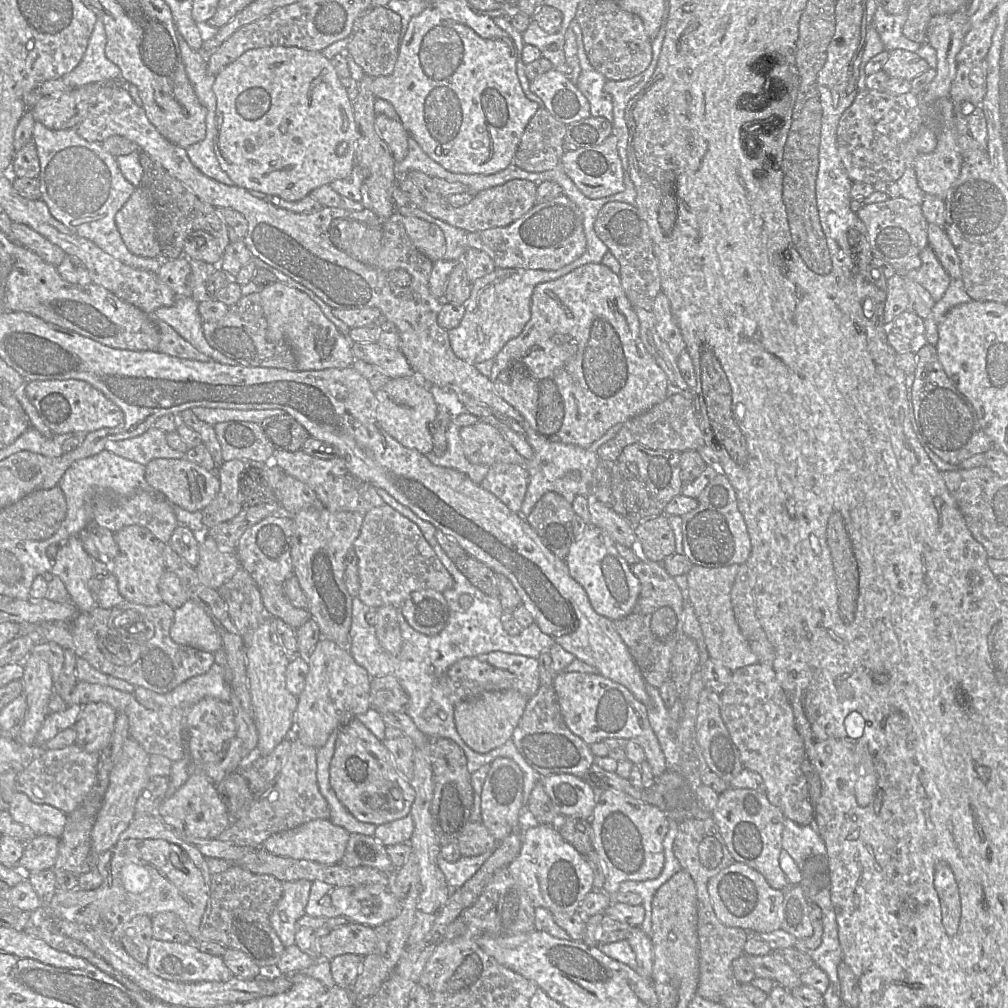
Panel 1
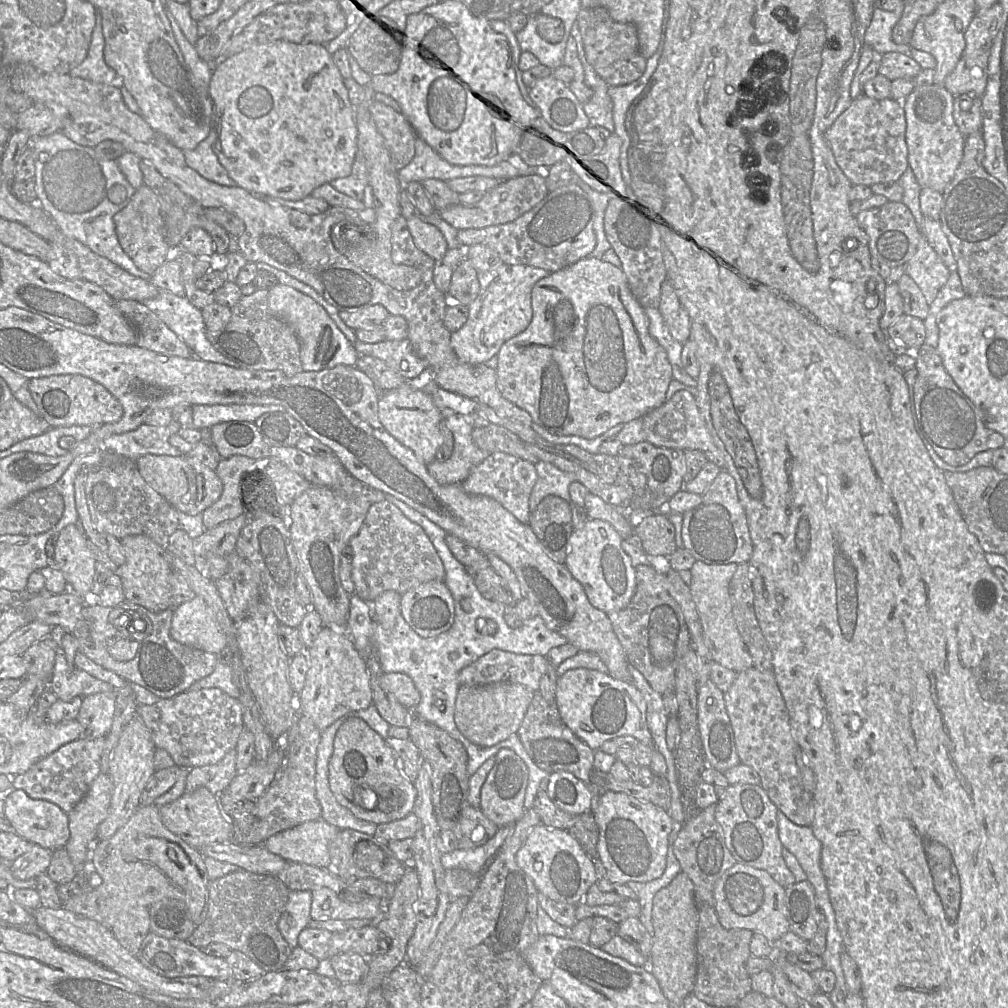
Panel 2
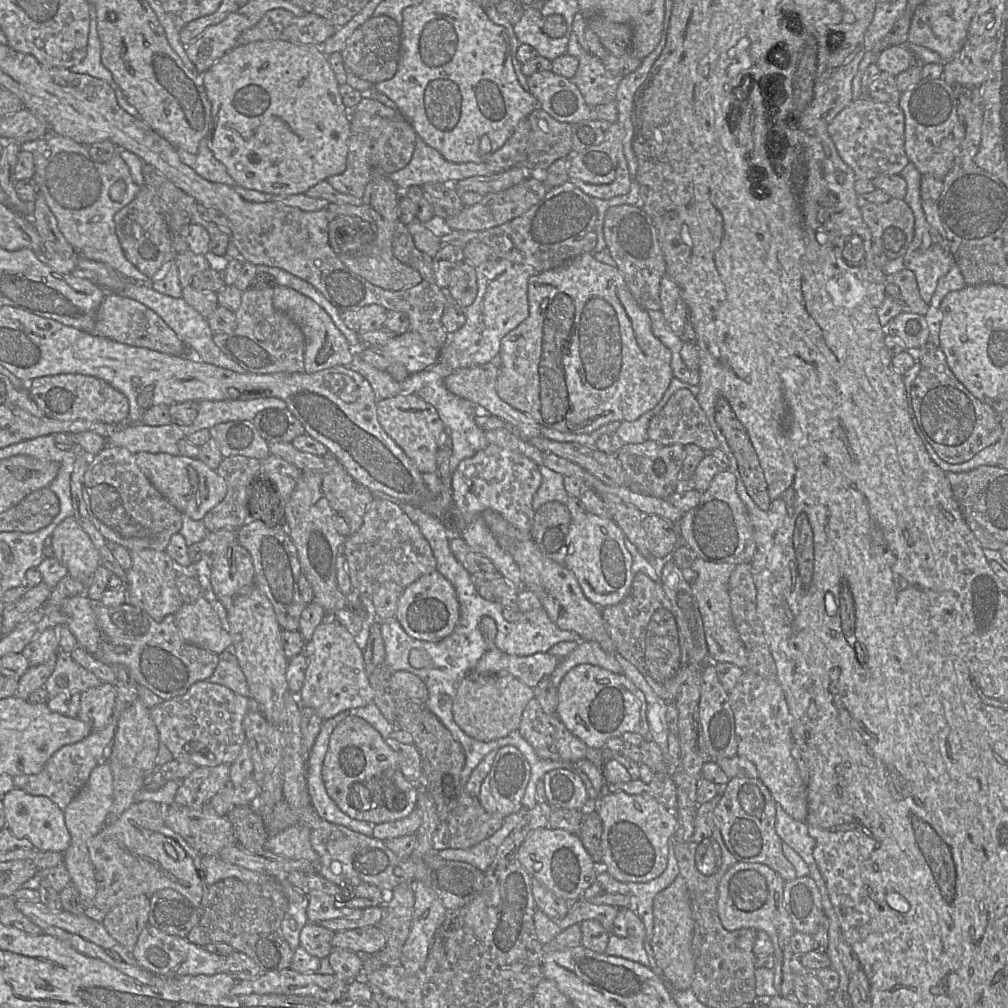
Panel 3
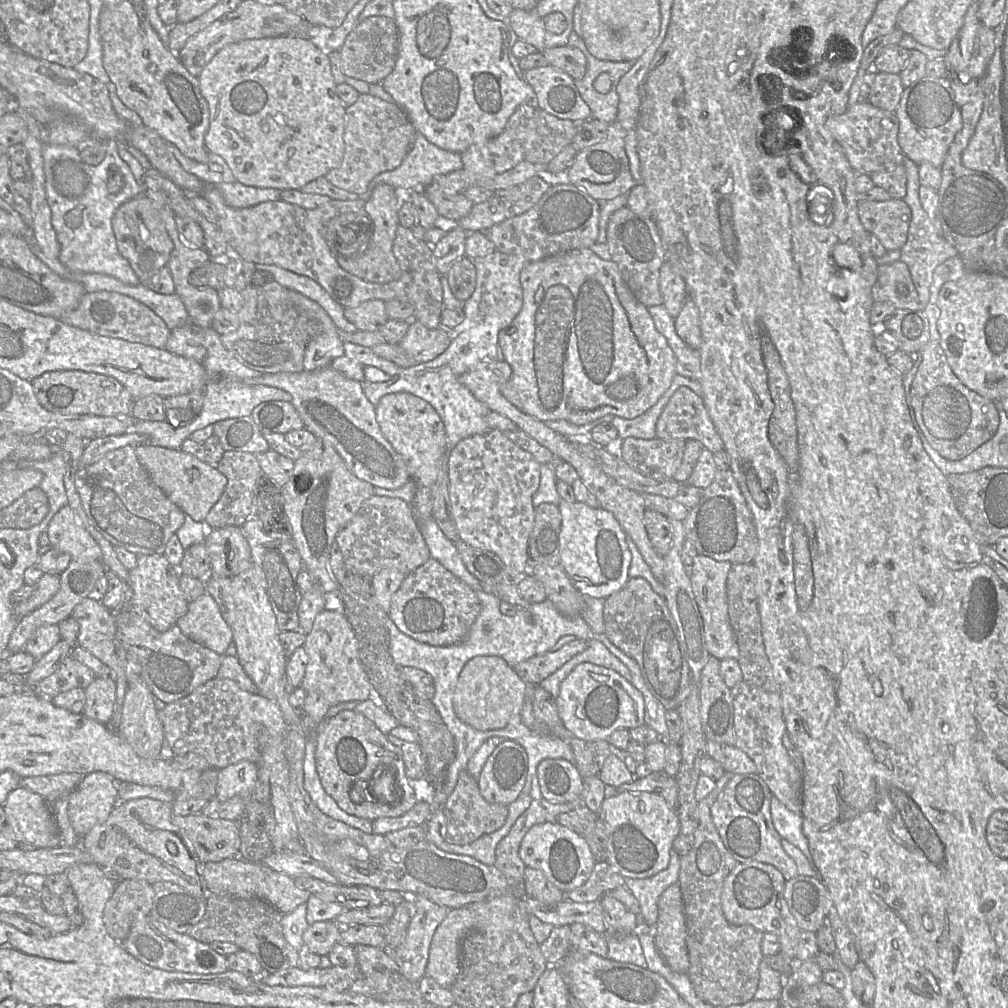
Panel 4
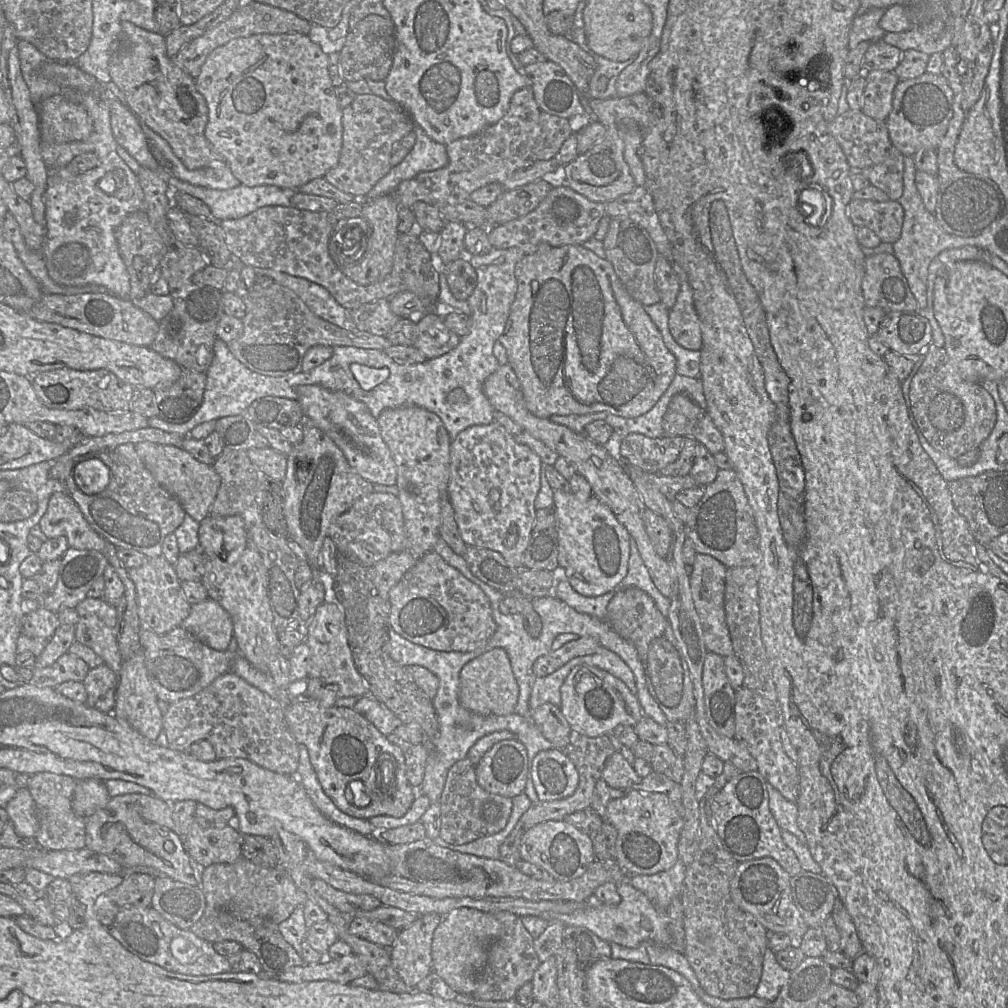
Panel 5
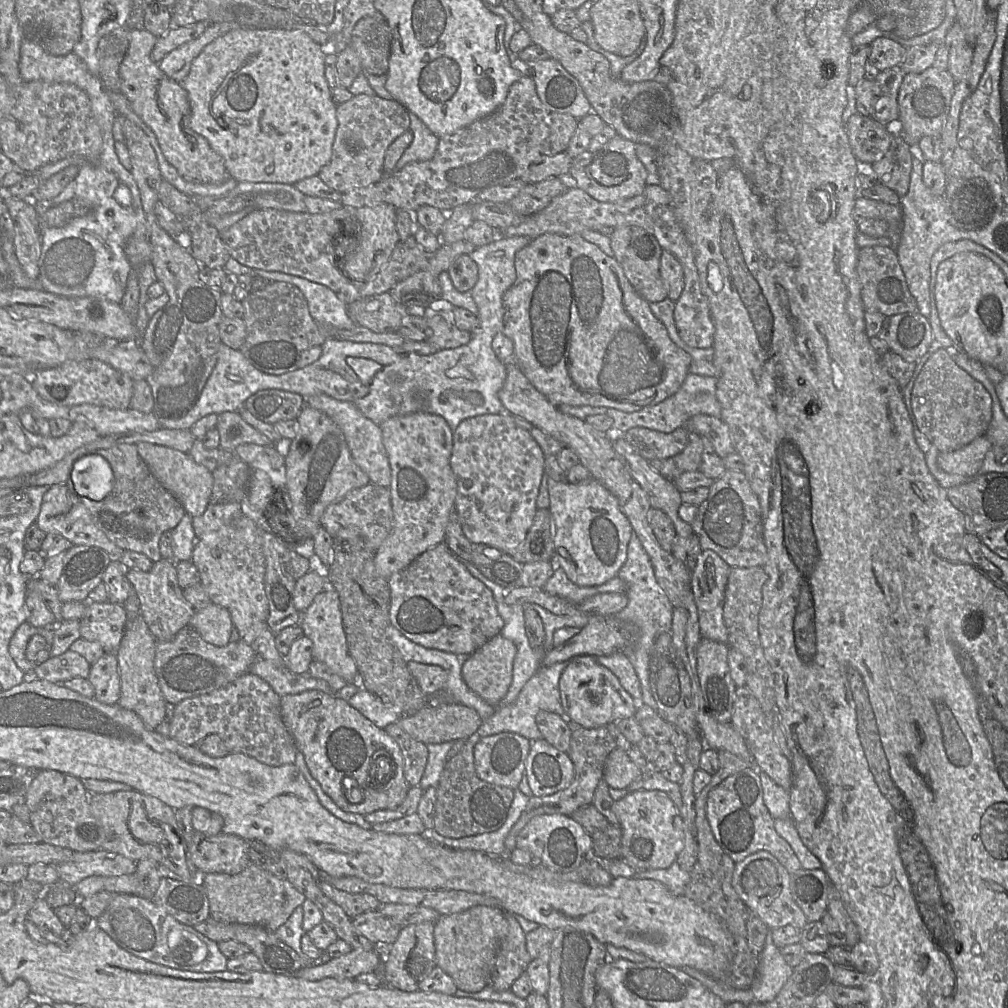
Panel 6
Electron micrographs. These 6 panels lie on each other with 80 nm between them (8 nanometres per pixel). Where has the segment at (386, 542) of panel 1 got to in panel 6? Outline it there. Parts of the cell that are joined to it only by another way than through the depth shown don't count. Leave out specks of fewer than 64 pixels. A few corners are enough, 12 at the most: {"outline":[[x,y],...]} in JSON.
{"outline":[[369,483],[331,504],[320,525],[362,536],[376,552],[389,535],[389,487]]}

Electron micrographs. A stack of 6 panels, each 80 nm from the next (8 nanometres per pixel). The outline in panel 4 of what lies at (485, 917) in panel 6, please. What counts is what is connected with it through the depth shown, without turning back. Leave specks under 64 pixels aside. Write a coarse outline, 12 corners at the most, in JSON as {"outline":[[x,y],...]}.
{"outline":[[469,907],[449,909],[434,932],[425,975],[450,989],[463,938]]}

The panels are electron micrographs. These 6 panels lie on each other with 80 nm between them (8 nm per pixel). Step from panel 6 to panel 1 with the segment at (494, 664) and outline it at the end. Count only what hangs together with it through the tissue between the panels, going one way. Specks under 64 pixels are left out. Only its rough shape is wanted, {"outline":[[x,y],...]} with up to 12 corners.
{"outline":[[515,690],[459,702],[457,732],[486,754],[512,740],[528,700]]}

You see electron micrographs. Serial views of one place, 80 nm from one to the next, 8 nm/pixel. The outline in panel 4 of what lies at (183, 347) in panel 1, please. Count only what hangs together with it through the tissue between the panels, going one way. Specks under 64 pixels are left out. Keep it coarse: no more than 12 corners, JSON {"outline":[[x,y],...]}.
{"outline":[[85,293],[61,319],[110,338],[164,349],[171,330],[143,303]]}

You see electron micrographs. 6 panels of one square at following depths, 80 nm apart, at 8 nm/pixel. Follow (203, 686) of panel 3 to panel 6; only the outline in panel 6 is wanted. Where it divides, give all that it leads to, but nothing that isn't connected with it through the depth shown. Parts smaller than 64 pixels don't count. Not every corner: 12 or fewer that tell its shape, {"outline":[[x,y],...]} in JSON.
{"outline":[[247,672],[174,707],[169,737],[218,734],[268,766],[297,748],[280,697]]}

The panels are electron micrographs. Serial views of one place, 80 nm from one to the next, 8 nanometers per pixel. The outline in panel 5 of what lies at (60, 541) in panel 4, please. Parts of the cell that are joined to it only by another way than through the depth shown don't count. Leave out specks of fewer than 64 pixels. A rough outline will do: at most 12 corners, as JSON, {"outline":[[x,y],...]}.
{"outline":[[66,491],[51,495],[39,526],[48,539],[103,552],[107,541]]}

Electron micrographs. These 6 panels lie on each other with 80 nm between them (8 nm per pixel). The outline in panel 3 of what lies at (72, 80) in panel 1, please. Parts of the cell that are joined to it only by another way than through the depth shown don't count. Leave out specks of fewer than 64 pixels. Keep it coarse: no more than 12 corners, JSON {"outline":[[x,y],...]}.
{"outline":[[90,4],[87,54],[70,68],[113,82],[101,62],[101,43],[96,28],[96,9]]}

